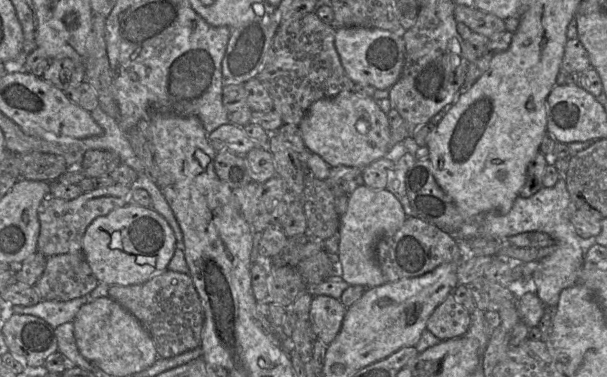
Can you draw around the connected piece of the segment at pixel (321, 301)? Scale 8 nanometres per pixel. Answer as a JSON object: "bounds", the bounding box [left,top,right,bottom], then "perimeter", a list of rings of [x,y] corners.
{"bounds":[309,295,347,346],"perimeter":[[[325,295],[314,296],[309,311],[314,342],[320,340],[329,346],[338,335],[346,312],[347,308],[340,300]]]}

